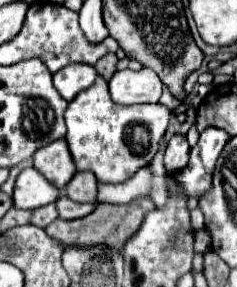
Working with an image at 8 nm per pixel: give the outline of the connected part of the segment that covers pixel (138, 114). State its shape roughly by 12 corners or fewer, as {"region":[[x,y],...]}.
{"region":[[98,77],[68,103],[78,171],[124,183],[150,165],[170,111],[116,105]]}

